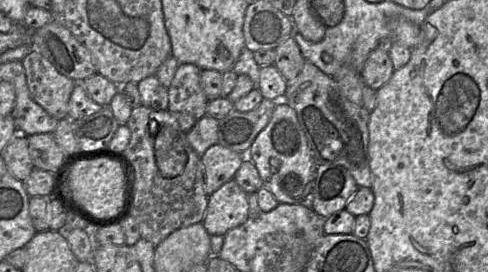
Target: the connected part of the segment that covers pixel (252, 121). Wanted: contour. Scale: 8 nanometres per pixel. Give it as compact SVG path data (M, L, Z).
M263 98L260 104L248 112L231 110L218 121L218 144L241 154L247 154L257 135L270 121L275 103Z

